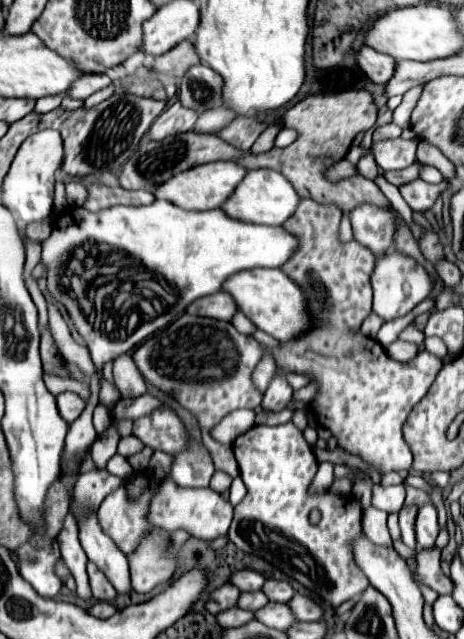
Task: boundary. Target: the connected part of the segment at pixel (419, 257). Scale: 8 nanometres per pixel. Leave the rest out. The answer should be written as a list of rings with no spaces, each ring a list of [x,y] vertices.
[[[402,223],[402,229],[400,229],[396,235],[398,235],[398,237],[394,239],[394,249],[396,249],[398,253],[402,253],[402,255],[408,255],[408,257],[416,259],[416,263],[422,265],[422,267],[428,271],[428,275],[434,279],[434,285],[438,285],[438,287],[432,289],[430,299],[432,299],[432,301],[438,301],[438,297],[444,293],[444,281],[440,279],[440,275],[436,273],[436,269],[434,269],[434,267],[424,259],[424,255],[420,253],[420,247],[418,247],[418,243],[414,241],[414,237],[412,237],[410,229],[406,227],[406,223]]]

